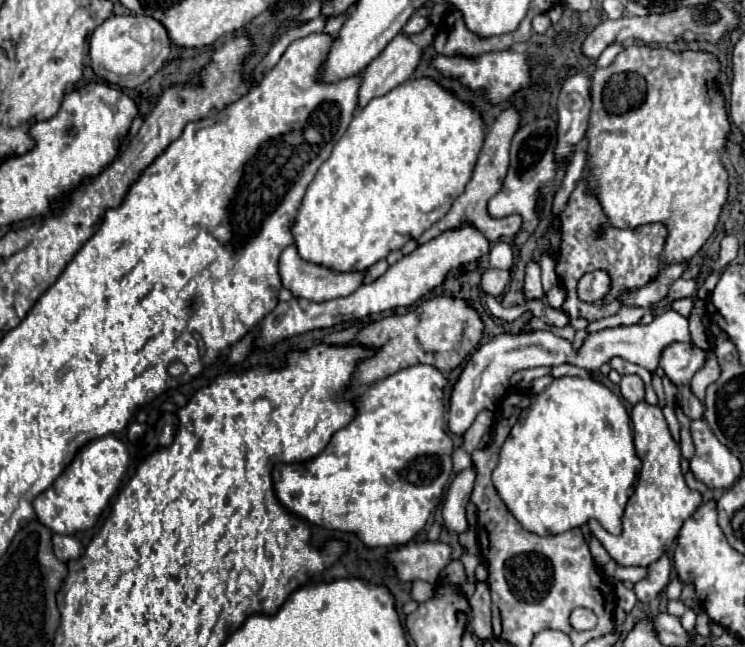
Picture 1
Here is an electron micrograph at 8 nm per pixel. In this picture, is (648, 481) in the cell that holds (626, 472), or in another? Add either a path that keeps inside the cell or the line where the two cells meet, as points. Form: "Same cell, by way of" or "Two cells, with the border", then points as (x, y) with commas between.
Two cells, with the border (622, 530), (622, 517), (629, 498), (634, 494), (636, 481), (641, 469), (641, 461), (640, 458), (637, 458), (634, 445), (631, 418)

